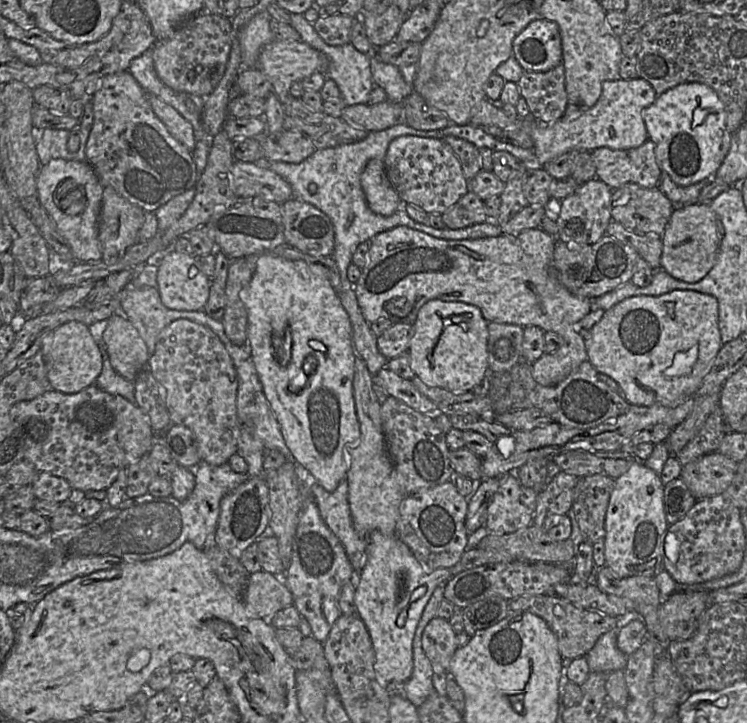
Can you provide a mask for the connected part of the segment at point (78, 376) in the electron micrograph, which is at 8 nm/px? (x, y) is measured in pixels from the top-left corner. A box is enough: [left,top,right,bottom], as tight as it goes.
[40,321,102,394]

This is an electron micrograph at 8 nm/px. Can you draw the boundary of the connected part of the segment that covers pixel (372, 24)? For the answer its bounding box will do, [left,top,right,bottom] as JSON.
[361,5,408,48]

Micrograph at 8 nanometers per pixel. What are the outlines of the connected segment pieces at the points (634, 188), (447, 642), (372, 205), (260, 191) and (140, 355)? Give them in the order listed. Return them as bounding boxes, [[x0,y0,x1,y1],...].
[[612,183,674,236],[422,616,459,674],[361,159,401,216],[231,161,293,204],[103,313,150,382]]

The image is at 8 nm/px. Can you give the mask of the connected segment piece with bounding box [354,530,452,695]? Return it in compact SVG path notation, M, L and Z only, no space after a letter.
M372 531L367 537L366 563L359 574L359 582L354 593L357 615L365 624L375 651L375 671L380 683L387 687L390 695L401 692L403 684L413 672L413 640L415 632L433 591L444 585L451 577L448 568L425 570L411 550L396 535L387 536L380 531Z

